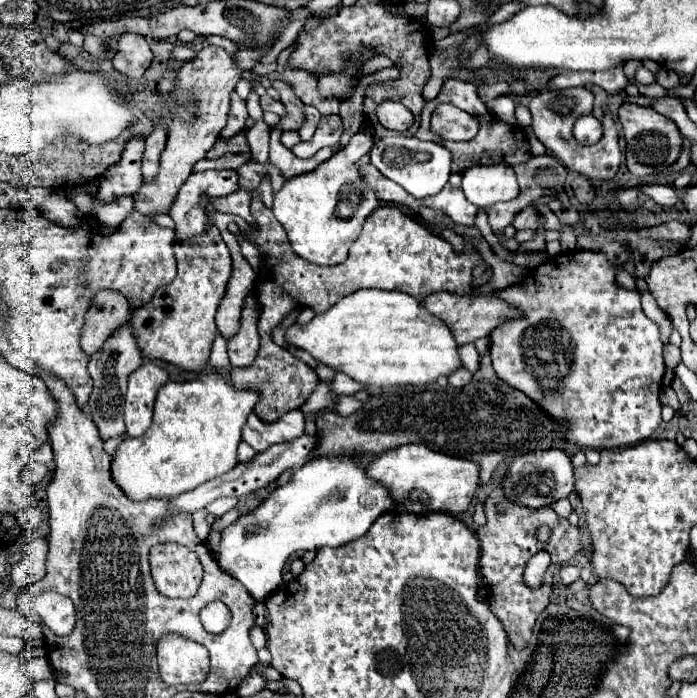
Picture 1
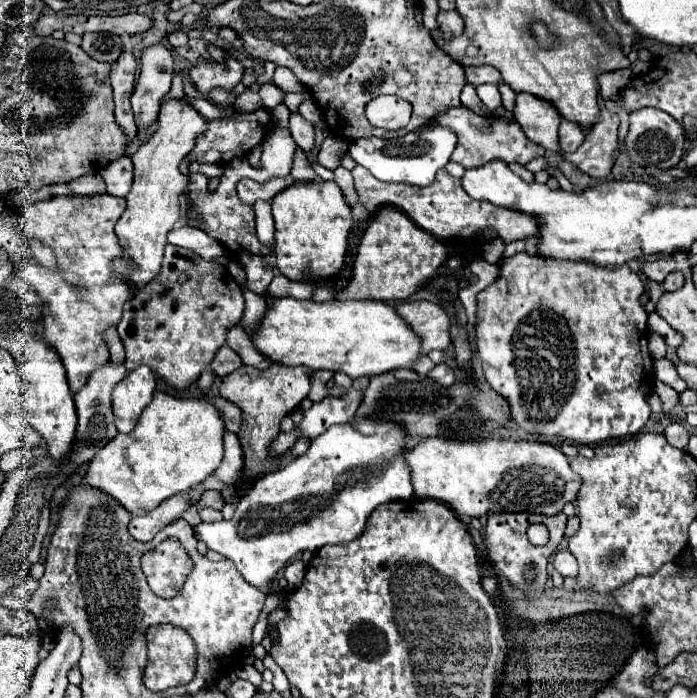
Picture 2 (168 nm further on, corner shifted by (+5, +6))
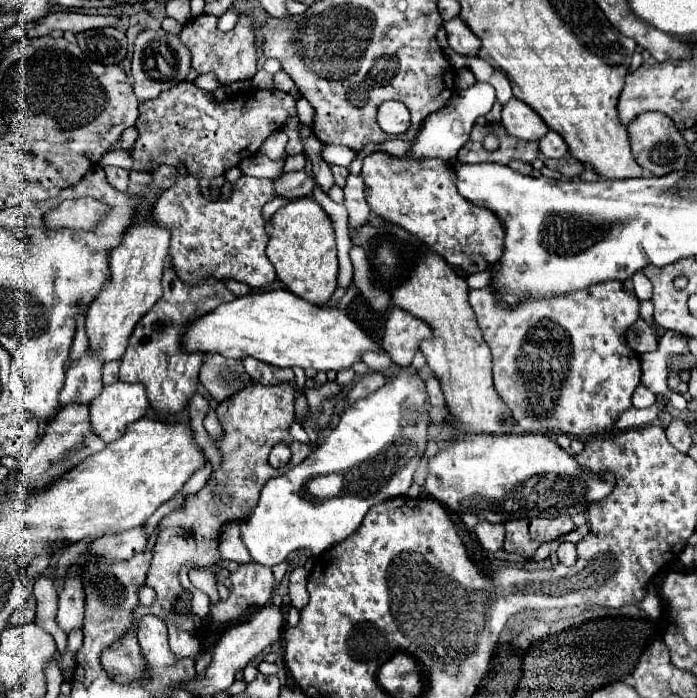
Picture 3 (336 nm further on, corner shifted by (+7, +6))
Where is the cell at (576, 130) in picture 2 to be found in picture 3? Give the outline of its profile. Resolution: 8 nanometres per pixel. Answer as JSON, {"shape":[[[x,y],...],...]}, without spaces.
{"shape":[[[548,130],[548,134],[538,140],[538,146],[540,146],[540,152],[542,152],[546,158],[562,158],[564,154],[568,154],[566,142],[564,142],[562,136],[556,134],[554,130]]]}

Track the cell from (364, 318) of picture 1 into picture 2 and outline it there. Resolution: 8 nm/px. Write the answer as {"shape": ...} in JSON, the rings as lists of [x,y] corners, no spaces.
{"shape":[[[278,298],[276,304],[266,310],[258,334],[252,338],[254,346],[272,362],[286,366],[306,366],[312,370],[332,370],[344,372],[350,378],[376,376],[386,374],[398,368],[414,368],[414,364],[422,358],[420,354],[420,336],[400,318],[398,310],[382,300],[346,300],[346,302],[312,302],[312,300],[296,300],[296,298]]]}

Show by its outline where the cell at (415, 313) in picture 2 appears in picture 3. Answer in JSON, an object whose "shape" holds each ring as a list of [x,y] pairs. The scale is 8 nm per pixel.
{"shape":[[[392,308],[384,326],[384,350],[396,366],[406,368],[410,366],[414,352],[418,352],[420,342],[430,336],[432,330],[428,324],[400,308]]]}

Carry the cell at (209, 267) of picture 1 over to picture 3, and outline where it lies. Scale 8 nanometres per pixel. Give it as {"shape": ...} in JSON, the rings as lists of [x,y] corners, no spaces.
{"shape":[[[170,266],[164,270],[162,288],[164,288],[162,298],[154,304],[154,308],[146,314],[146,318],[142,318],[136,324],[136,328],[130,336],[126,354],[120,360],[118,380],[144,384],[148,402],[156,412],[178,414],[188,404],[188,400],[196,394],[198,370],[200,370],[202,358],[204,358],[204,354],[200,354],[200,352],[186,354],[180,348],[182,330],[190,320],[212,312],[222,302],[232,302],[236,296],[232,292],[228,292],[226,284],[222,284],[214,278],[206,280],[202,286],[190,288],[176,276],[176,272]]]}

